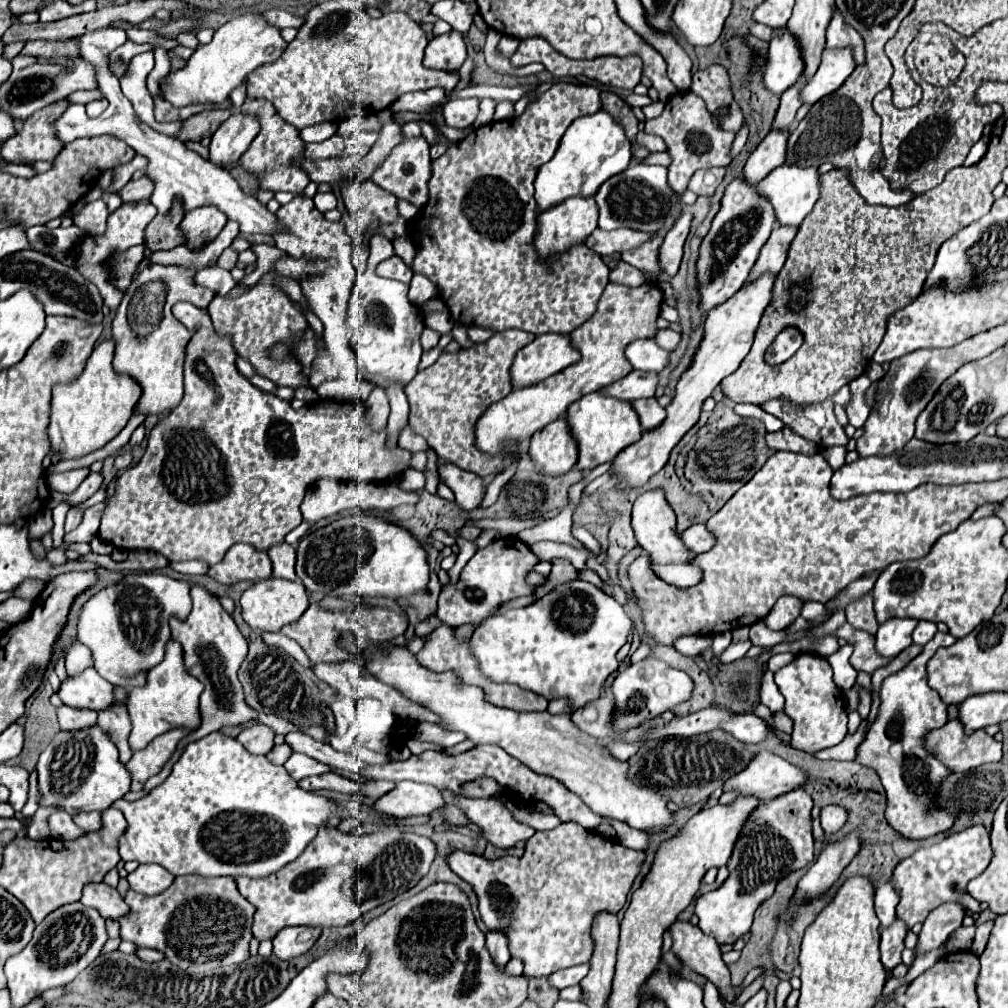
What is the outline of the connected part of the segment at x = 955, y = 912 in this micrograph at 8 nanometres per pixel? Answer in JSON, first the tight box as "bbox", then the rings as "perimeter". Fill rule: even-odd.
{"bbox":[916,903,966,955],"perimeter":[[[944,903],[932,909],[932,913],[928,913],[924,921],[922,933],[918,935],[916,955],[938,949],[942,943],[946,943],[946,939],[962,925],[964,915],[966,907],[962,907],[960,903]]]}

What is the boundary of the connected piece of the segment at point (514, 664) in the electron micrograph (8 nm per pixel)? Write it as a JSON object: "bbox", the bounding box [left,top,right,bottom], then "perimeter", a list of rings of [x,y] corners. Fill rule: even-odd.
{"bbox":[470,581,632,709],"perimeter":[[[572,581],[534,605],[508,609],[484,621],[472,633],[470,649],[480,661],[480,671],[492,681],[514,683],[548,701],[568,699],[572,709],[580,709],[600,697],[606,679],[618,669],[616,653],[626,643],[630,629],[632,621],[614,597],[588,581]]]}

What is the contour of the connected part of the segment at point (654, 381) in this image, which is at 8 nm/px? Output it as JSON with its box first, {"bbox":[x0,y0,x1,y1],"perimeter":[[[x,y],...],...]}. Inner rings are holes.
{"bbox":[602,371,658,401],"perimeter":[[[632,371],[624,379],[608,385],[602,389],[604,395],[624,399],[624,401],[636,401],[636,399],[648,399],[654,397],[658,387],[658,375],[648,371]]]}

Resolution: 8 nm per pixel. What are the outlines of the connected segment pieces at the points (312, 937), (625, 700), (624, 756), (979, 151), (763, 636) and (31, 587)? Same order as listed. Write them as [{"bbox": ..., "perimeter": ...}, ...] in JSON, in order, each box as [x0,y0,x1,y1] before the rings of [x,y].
[{"bbox":[274,927,322,959],"perimeter":[[[296,927],[296,929],[282,929],[274,939],[274,955],[278,959],[294,959],[304,955],[320,937],[322,927]]]},{"bbox":[612,659,692,729],"perimeter":[[[644,659],[628,667],[612,685],[616,697],[616,729],[636,727],[652,717],[660,717],[670,707],[684,703],[692,693],[692,679],[678,669],[672,669],[660,659]]]},{"bbox":[606,741,642,761],"perimeter":[[[620,741],[608,743],[606,747],[612,749],[612,753],[614,753],[616,757],[620,757],[622,761],[628,761],[628,759],[630,759],[642,745],[642,741],[637,741],[635,743],[624,743]]]},{"bbox":[964,139,988,165],"perimeter":[[[980,139],[972,149],[970,149],[970,153],[968,153],[968,157],[966,157],[966,161],[964,161],[964,165],[974,165],[976,161],[980,161],[980,157],[984,157],[984,153],[986,153],[986,149],[988,149],[988,145]]]},{"bbox":[749,620,787,648],"perimeter":[[[760,620],[750,626],[749,640],[755,646],[770,648],[783,642],[787,634],[785,631],[771,631],[763,620]]]},{"bbox":[13,581,44,599],"perimeter":[[[24,581],[24,585],[15,589],[13,593],[16,597],[23,599],[36,599],[40,595],[42,587],[44,587],[42,581]]]}]

